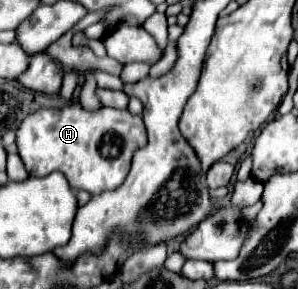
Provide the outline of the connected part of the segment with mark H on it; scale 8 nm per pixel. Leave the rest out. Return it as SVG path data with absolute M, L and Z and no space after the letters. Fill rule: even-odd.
M69 105L63 109L41 109L29 115L17 131L17 147L21 149L21 159L33 177L47 177L53 171L61 171L69 179L71 187L85 189L89 193L103 193L105 189L117 189L129 173L135 149L143 147L145 143L147 143L147 133L141 115L131 115L127 109L119 111L109 107L103 107L93 113L85 111L81 105ZM111 147L119 149L117 157L109 155Z

